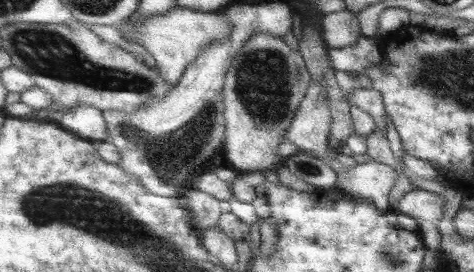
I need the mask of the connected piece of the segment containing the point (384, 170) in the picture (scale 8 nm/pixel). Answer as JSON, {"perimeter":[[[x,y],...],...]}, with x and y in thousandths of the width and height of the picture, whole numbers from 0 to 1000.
{"perimeter":[[[781,588],[724,640],[715,684],[743,717],[785,739],[800,772],[819,779],[825,776],[821,721],[831,702],[838,647],[842,636],[831,618]]]}

